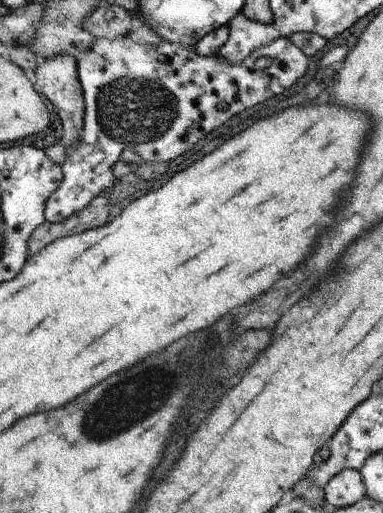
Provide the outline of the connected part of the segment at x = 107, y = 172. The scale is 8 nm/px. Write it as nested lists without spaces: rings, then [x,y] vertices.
[[[130,36],[117,39],[98,38],[86,53],[76,59],[79,83],[83,87],[86,103],[82,138],[73,145],[66,146],[66,160],[61,166],[64,179],[61,186],[52,193],[45,219],[60,223],[78,214],[92,203],[98,195],[114,185],[112,167],[120,159],[124,149],[135,151],[142,161],[174,161],[182,153],[190,151],[208,133],[218,129],[238,113],[268,101],[272,95],[284,93],[294,85],[308,69],[307,55],[288,38],[276,38],[264,47],[252,51],[240,64],[223,59],[221,52],[210,56],[200,56],[181,44],[166,42],[158,46],[138,44]]]

